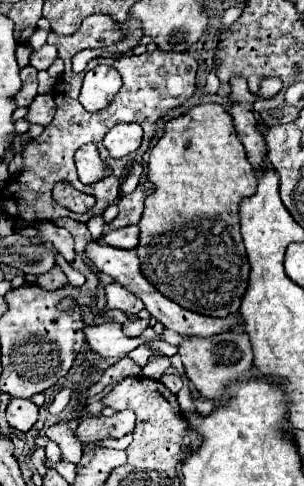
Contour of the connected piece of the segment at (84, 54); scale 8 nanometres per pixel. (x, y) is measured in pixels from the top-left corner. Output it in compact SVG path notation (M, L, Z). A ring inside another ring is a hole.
M82 50L78 52L74 58L72 58L72 70L74 72L84 72L86 64L96 58L96 56L102 56L102 50Z

